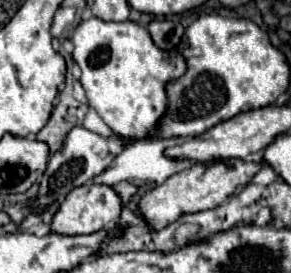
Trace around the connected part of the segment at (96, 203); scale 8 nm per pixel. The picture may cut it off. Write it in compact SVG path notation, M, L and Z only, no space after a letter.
M106 184L78 186L78 188L74 188L74 192L70 192L70 196L66 196L60 210L56 212L56 216L52 220L52 232L68 234L68 236L92 234L102 228L114 226L120 220L120 212L122 212L122 200L120 200L118 192L112 190L110 186L106 186Z

